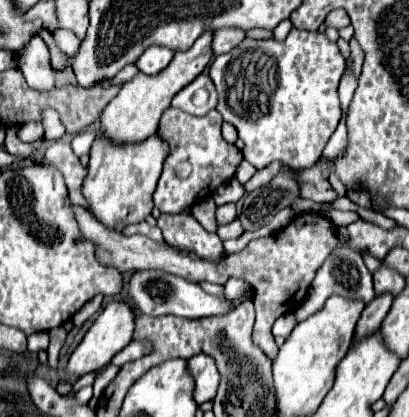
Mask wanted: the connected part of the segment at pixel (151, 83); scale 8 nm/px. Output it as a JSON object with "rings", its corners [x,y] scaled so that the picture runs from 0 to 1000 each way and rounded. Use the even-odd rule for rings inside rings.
{"rings":[[[509,74],[494,89],[479,94],[479,103],[455,118],[455,122],[430,122],[425,141],[416,146],[411,165],[391,170],[386,180],[352,180],[337,175],[323,194],[313,194],[308,204],[298,204],[293,223],[259,252],[259,261],[249,266],[249,309],[244,319],[264,324],[269,338],[289,343],[342,343],[352,333],[362,333],[372,319],[381,319],[386,309],[386,290],[396,281],[396,271],[416,257],[416,242],[425,237],[425,228],[450,213],[460,199],[469,199],[513,151],[513,141],[523,137],[518,127],[518,79]]]}

